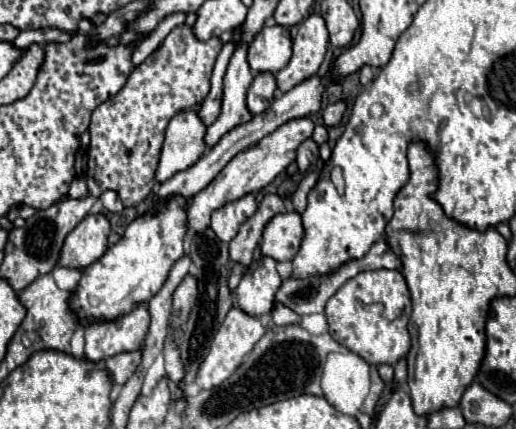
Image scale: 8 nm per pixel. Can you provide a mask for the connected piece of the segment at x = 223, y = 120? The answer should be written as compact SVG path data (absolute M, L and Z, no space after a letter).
M241 26L233 30L233 42L235 42L235 52L229 60L229 68L225 74L223 112L207 128L207 134L205 134L207 146L217 144L225 132L251 120L251 112L247 110L247 104L245 104L245 94L251 84L251 68L247 62L247 42L243 40Z

